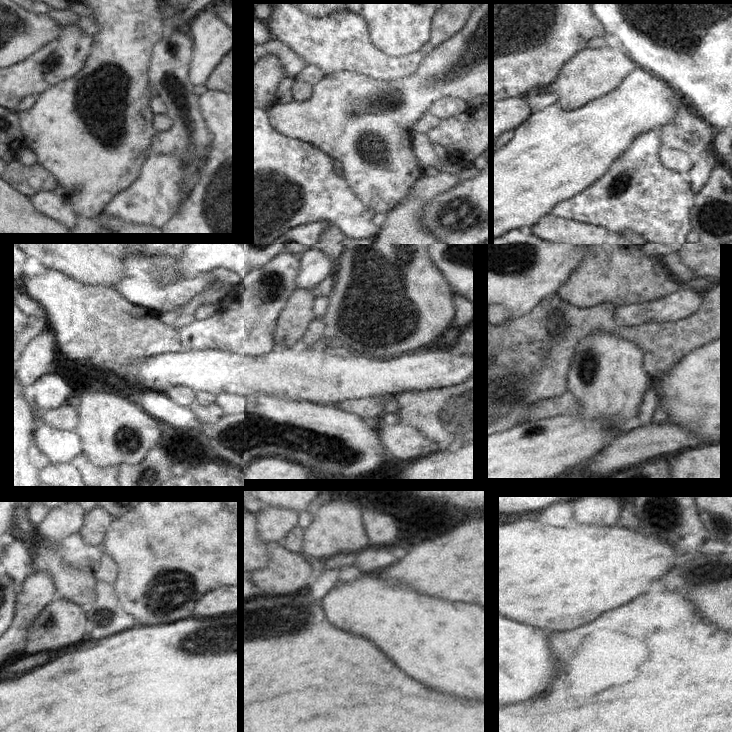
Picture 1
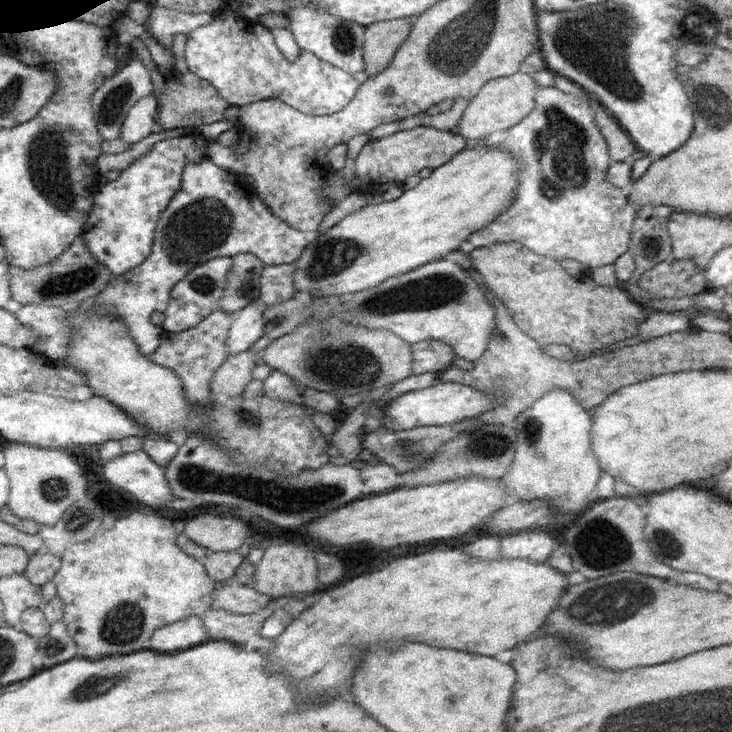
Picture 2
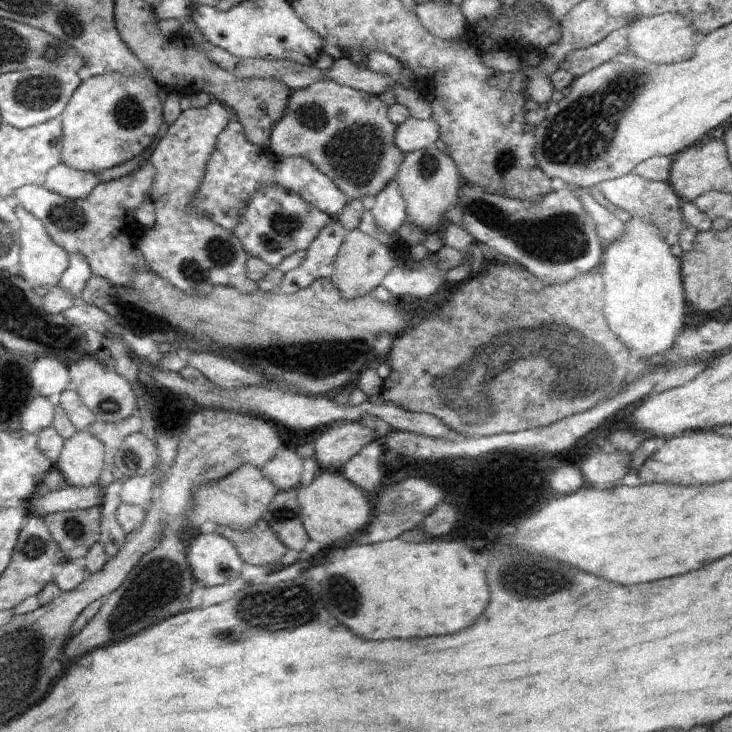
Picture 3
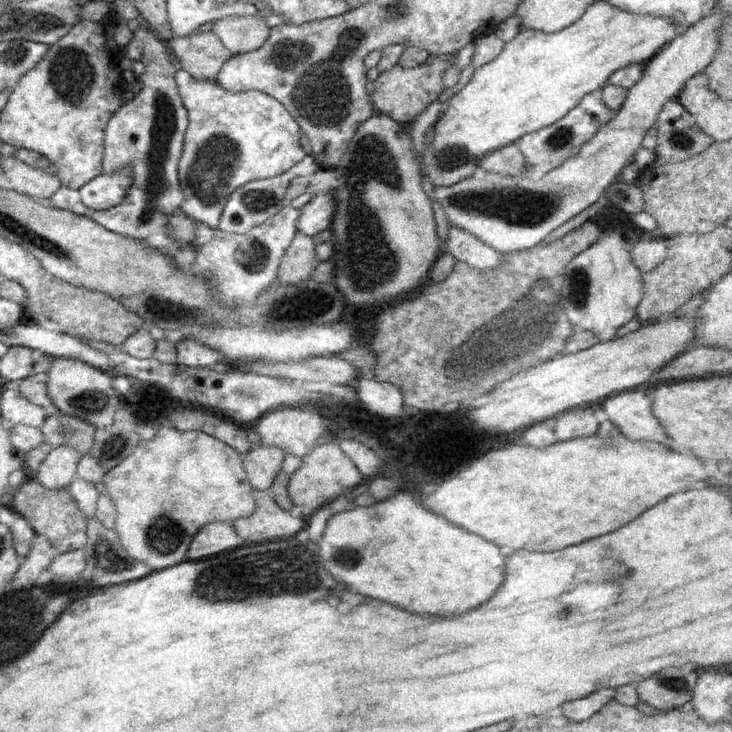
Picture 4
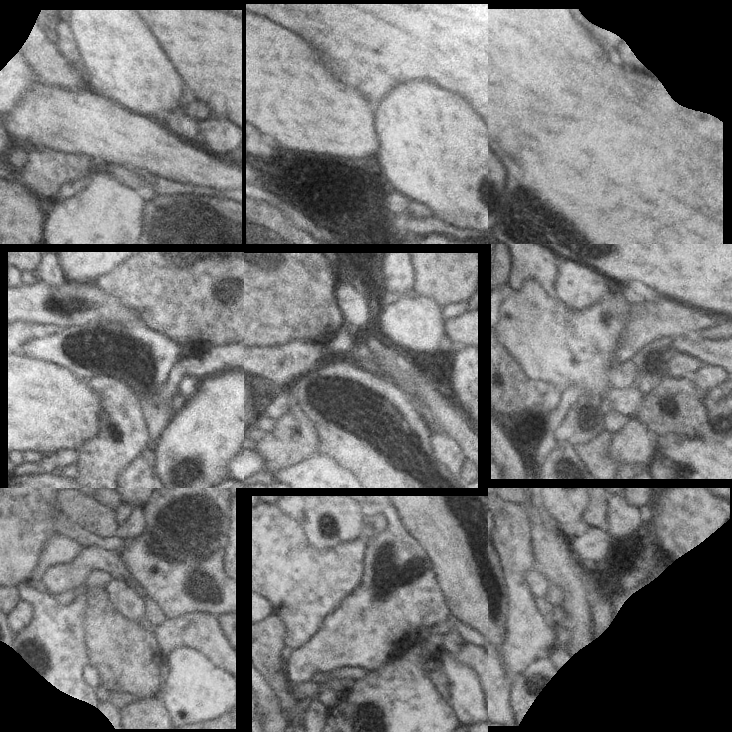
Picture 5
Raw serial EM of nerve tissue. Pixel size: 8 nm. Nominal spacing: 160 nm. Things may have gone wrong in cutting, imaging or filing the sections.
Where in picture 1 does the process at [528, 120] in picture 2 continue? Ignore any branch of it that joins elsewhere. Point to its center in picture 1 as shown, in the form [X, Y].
[640, 195]

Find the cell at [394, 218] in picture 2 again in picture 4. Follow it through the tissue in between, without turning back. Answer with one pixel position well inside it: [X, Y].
[541, 75]

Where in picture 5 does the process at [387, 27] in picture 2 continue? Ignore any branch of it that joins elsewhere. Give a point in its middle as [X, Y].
[59, 577]

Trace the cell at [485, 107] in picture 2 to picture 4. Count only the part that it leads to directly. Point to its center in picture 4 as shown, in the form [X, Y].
[560, 0]

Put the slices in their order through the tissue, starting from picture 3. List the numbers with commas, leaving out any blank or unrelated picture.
3, 5, 4, 1, 2

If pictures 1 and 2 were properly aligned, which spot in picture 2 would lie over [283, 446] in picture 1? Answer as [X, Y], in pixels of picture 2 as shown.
[243, 490]

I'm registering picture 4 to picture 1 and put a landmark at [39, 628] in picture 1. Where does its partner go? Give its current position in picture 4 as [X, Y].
[36, 587]

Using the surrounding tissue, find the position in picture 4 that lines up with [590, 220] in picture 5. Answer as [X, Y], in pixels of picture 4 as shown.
[248, 608]

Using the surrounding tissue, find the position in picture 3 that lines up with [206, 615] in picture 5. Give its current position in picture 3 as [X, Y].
[295, 90]

